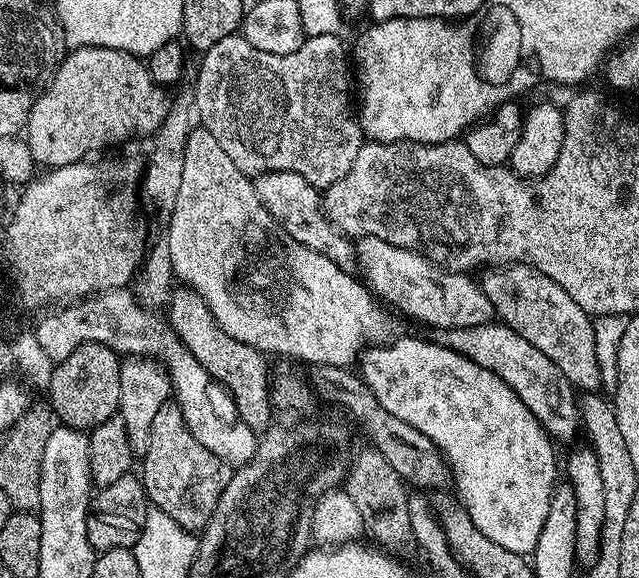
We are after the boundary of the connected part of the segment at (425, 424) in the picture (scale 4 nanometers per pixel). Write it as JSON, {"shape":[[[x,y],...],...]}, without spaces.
{"shape":[[[398,337],[381,345],[371,345],[363,350],[360,356],[361,363],[360,378],[376,397],[376,401],[380,401],[380,405],[388,413],[392,413],[392,417],[400,417],[400,421],[408,421],[408,425],[412,425],[412,429],[420,429],[420,433],[424,433],[424,437],[428,437],[428,441],[432,441],[436,445],[436,449],[440,449],[440,453],[448,464],[453,486],[458,486],[457,498],[465,507],[468,517],[472,517],[472,525],[476,525],[476,529],[480,529],[480,533],[484,533],[484,537],[488,537],[488,541],[496,541],[496,545],[504,545],[504,549],[512,549],[512,553],[517,555],[529,556],[536,549],[536,541],[540,541],[540,529],[544,529],[544,520],[548,517],[548,505],[552,501],[552,493],[556,480],[559,478],[557,475],[560,475],[560,463],[559,460],[558,463],[554,460],[555,440],[551,439],[548,432],[542,428],[538,418],[528,409],[528,405],[524,405],[524,401],[520,401],[518,394],[496,373],[482,367],[474,359],[464,357],[447,347],[436,345],[426,337],[423,339]]]}

